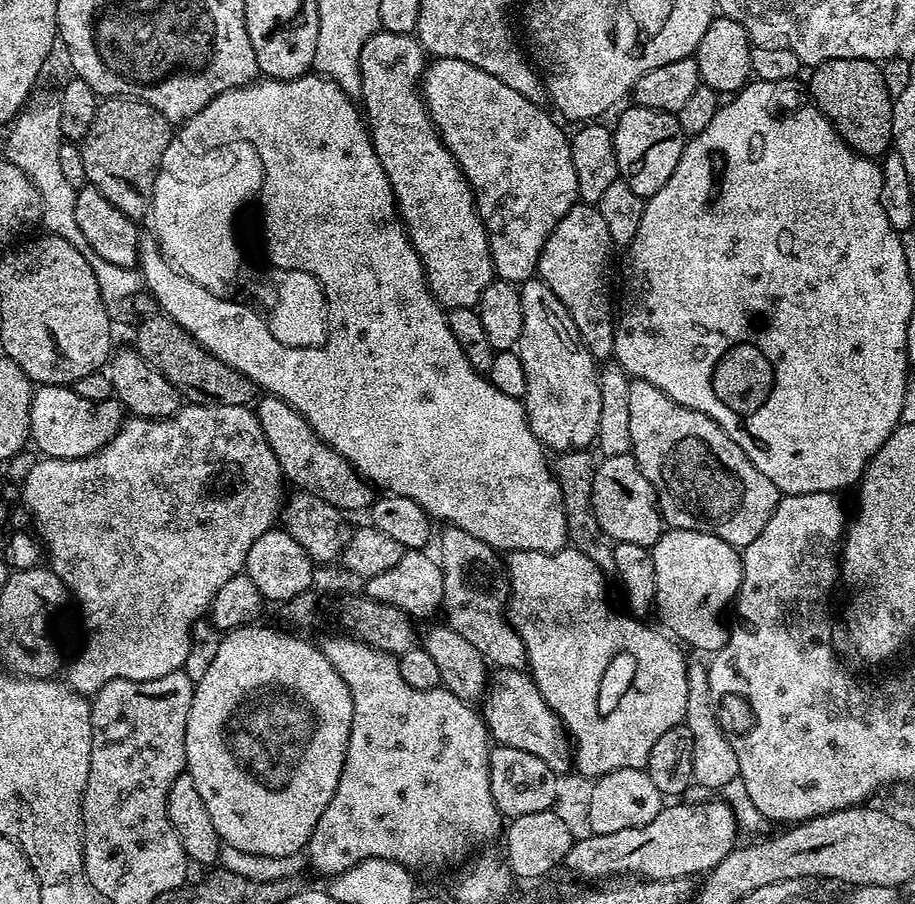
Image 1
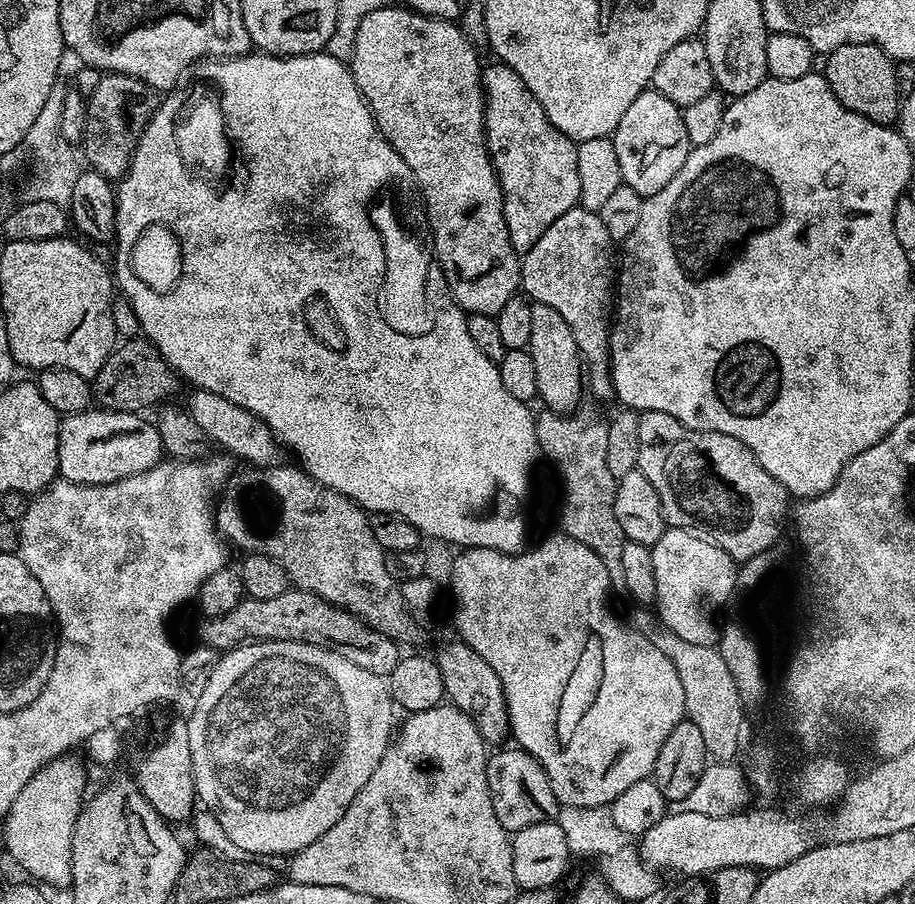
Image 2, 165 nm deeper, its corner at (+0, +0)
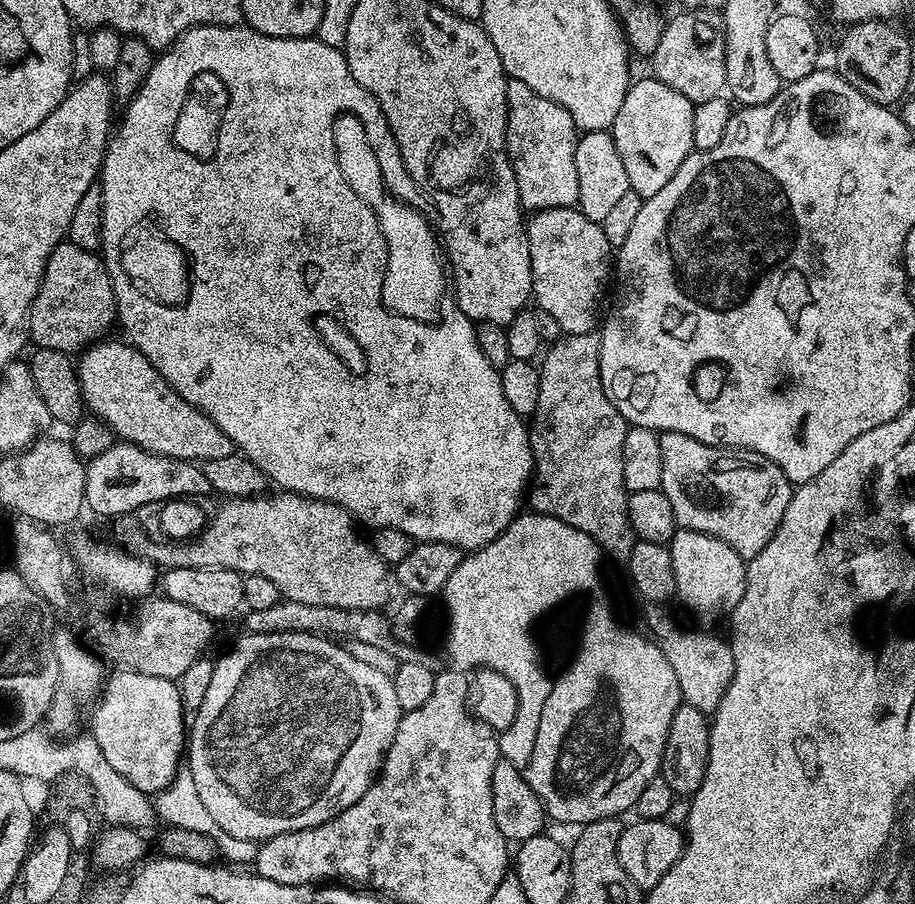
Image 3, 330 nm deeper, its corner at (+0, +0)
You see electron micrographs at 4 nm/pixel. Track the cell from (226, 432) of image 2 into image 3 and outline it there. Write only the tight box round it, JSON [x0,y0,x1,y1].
[76,339,233,462]

